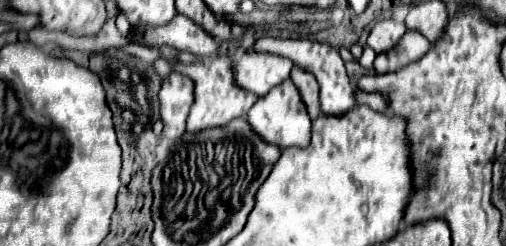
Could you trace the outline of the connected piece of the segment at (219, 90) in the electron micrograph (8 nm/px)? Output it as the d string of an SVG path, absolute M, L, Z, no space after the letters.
M218 56L212 62L188 64L188 66L182 66L180 72L194 82L194 104L188 116L188 132L198 132L204 128L214 128L214 126L226 126L232 118L246 116L252 104L258 100L256 94L248 90L240 90L240 86L234 84L232 60L228 56Z

